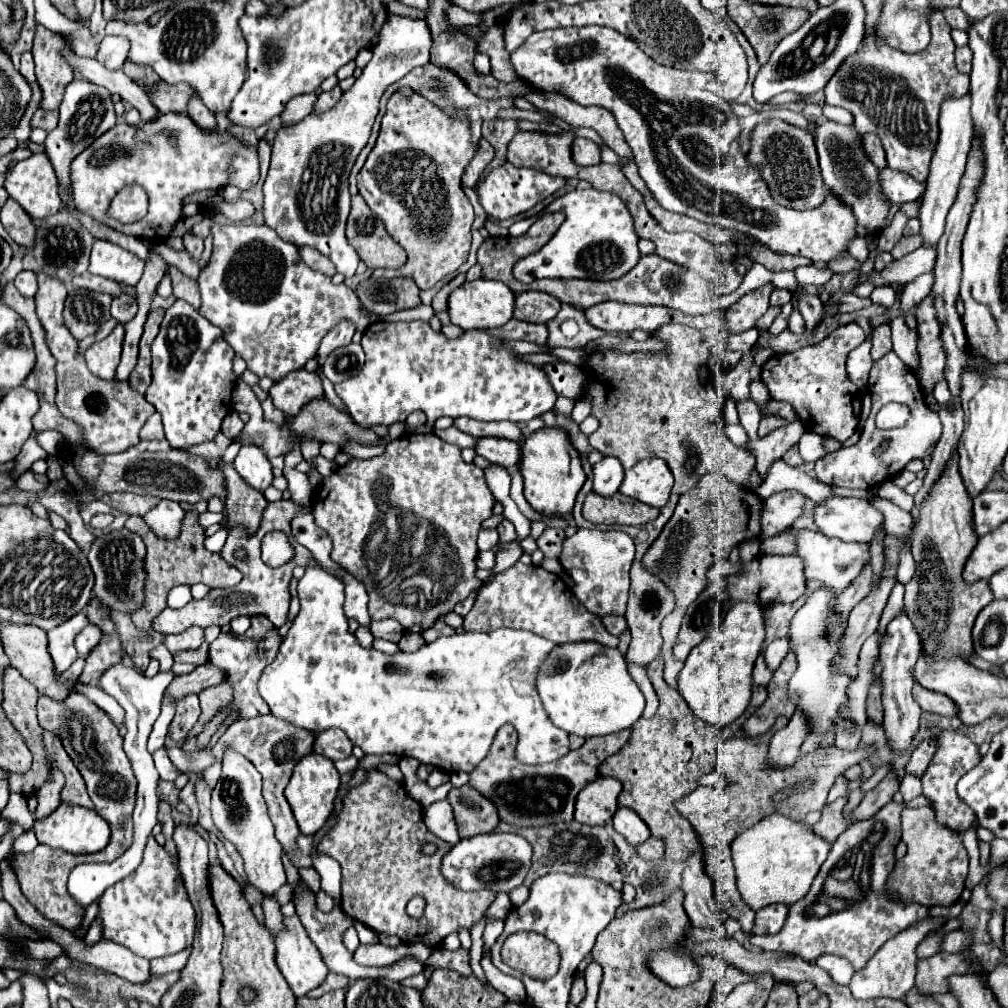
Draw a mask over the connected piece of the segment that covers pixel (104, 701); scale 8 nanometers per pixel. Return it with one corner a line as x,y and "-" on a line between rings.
76,683
74,692
85,695
89,700
104,710
117,727
124,723
125,712
118,702
101,688
90,684

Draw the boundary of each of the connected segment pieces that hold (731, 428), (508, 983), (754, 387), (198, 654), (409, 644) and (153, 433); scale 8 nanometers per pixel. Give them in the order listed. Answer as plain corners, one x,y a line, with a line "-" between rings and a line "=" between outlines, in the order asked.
726,424
724,426
724,434
736,444
736,446
742,446
748,442
748,436
744,432
744,428
740,424
=
486,952
486,956
482,958
482,968
486,972
486,978
488,982
498,990
502,992
508,1000
516,1000
516,1002
526,1002
526,994
524,994
524,986
518,978
512,978
512,976
506,976
502,974
500,970
496,970
492,964
490,964
490,954
=
756,380
756,382
750,384
750,396
756,400
756,404
758,404
760,408
770,400
770,394
768,394
766,386
764,386
760,380
=
204,642
198,650
186,650
174,655
174,661
207,661
208,644
=
420,633
404,634
398,642
400,650
404,652
415,652
416,650
419,650
424,644
425,641
=
148,420
146,426
140,430
140,438
164,438
164,432
162,432
162,424
154,422
154,420

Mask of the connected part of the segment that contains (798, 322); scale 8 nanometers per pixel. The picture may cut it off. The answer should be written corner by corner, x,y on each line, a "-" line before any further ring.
794,308
790,320
788,320
788,330
794,334
802,334
804,332
804,318
800,316
800,312

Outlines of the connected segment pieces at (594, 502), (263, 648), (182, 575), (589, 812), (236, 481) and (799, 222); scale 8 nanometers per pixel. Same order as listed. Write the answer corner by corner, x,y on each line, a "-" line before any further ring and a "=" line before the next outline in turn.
590,492
584,500
584,518
594,524
626,524
626,526
644,526
658,516
658,508
632,500
624,494
614,494
612,498
600,498
=
270,630
262,640
238,640
234,634
220,634
212,644
210,644
210,662
218,668
222,668
226,672
226,680
232,682
234,686
234,702
230,704
228,712
222,712
218,714
210,724
206,724
204,732
198,736
198,744
200,748
204,748
208,744
208,740
212,738
212,734
218,730
218,726
224,722
224,718
234,712
234,710
240,710
240,718
254,718
254,716
262,716
262,714
268,714
268,706
266,702
262,700
262,696
258,694
258,680
260,680
260,672
272,664
272,660
276,658
276,652
278,652
278,646
280,646
280,636
278,636
278,630
=
188,512
186,518
184,518
184,524
182,524
182,534
176,538
176,540
160,540
144,522
140,516
130,516
124,524
126,530
130,532
136,532
142,536
144,544
146,544
146,558
144,558
144,564
146,564
146,572
148,572
148,580
144,584
144,604
140,610
132,612
132,622
136,624
136,628
140,630
146,630
152,626
152,618
164,610
166,606
166,594
178,586
178,584
196,584
196,582
202,582
210,588
224,588
224,584
238,584
240,582
240,572
226,564
220,554
214,554
214,552
208,552
204,548
204,528
198,526
196,522
198,518
198,512
=
598,776
576,798
574,820
590,826
608,824
618,808
618,794
622,790
620,780
610,776
=
218,458
218,466
222,468
228,484
228,498
226,498
226,512
230,518
228,530
236,524
244,524
248,526
250,532
256,532
262,512
268,506
264,494
250,488
236,472
236,468
232,468
232,464
226,464
222,462
222,458
=
606,26
558,28
534,32
514,54
516,74
544,92
556,92
580,106
602,106
614,114
618,128
624,132
628,146
636,158
638,172
652,196
664,210
690,216
698,222
716,224
734,232
742,232
764,244
776,254
794,254
808,260
832,260
846,252
846,244
856,236
856,218
848,206
828,194
816,210
788,210
774,202
766,182
740,148
742,126
730,104
722,98
722,90
714,74
688,72
658,64
646,56
634,40

